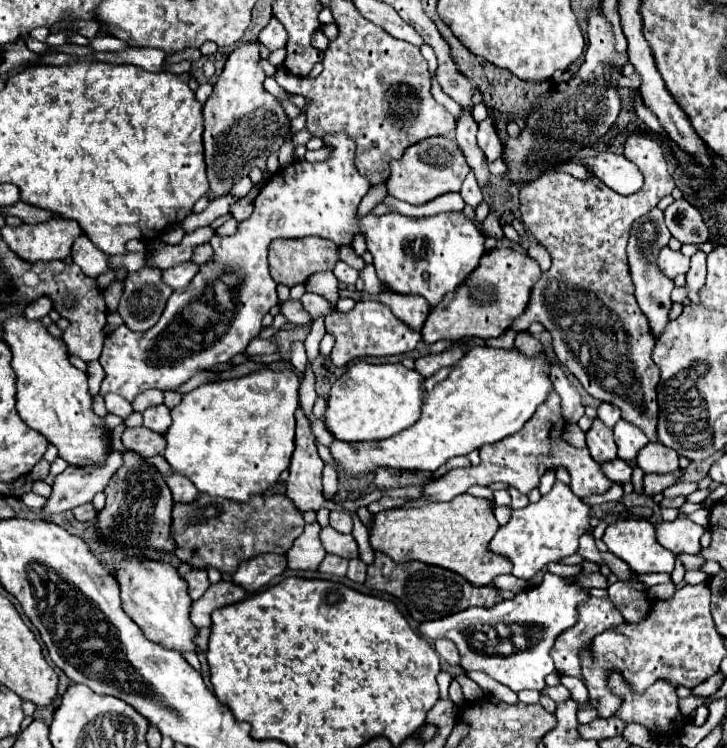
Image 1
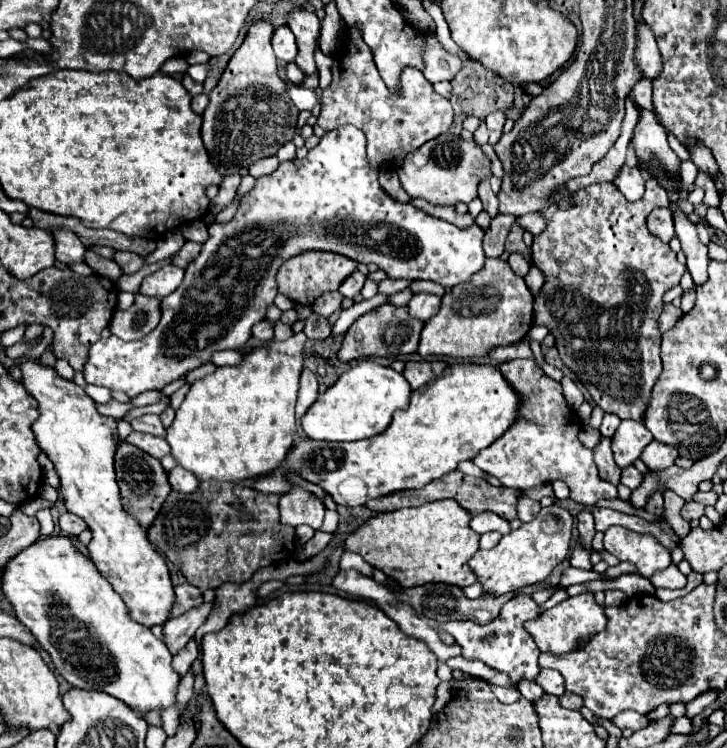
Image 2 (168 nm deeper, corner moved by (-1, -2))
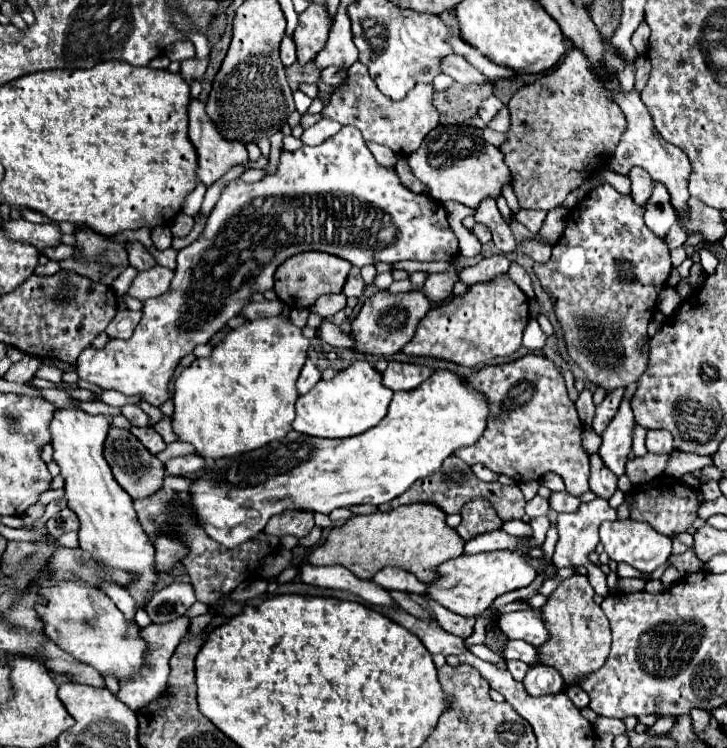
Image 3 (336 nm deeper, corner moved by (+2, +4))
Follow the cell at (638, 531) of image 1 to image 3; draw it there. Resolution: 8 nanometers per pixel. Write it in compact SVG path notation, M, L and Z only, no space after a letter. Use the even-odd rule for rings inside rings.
M633 519L605 521L599 527L599 539L601 539L609 559L613 559L617 563L629 563L631 567L635 567L643 573L653 573L657 567L665 565L671 555L671 539L657 533L653 527L649 527L649 523L643 523L643 521L633 521Z

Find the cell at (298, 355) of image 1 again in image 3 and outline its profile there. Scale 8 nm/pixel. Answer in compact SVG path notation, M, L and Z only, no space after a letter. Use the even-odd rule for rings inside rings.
M307 359L301 375L299 375L299 381L297 381L297 391L299 395L305 395L311 387L315 387L317 383L321 381L321 371Z

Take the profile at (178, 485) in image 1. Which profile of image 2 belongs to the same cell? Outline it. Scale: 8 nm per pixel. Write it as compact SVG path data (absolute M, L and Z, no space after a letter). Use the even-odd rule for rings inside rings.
M174 467L168 477L170 477L172 489L178 491L178 493L192 493L192 491L198 487L198 483L200 483L200 481L198 481L190 471L186 471L184 467Z

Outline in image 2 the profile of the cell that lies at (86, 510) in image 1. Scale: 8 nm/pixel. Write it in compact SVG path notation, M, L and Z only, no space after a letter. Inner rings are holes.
M64 513L64 515L60 515L60 529L64 535L78 535L86 529L86 523L84 523L84 519L76 517L74 513Z

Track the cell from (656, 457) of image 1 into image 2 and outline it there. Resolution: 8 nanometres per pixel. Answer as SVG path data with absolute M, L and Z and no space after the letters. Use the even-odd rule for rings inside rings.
M652 441L644 451L642 451L642 461L644 465L650 469L650 471L662 471L662 469L668 469L674 465L678 457L678 451L672 449L670 445L666 443L660 443L660 441Z

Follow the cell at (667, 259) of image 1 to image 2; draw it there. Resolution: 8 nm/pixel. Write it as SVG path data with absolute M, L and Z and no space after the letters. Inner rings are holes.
M650 175L650 179L646 181L646 193L640 201L626 201L624 195L612 185L612 183L594 183L588 185L576 193L570 193L566 189L566 185L560 185L560 189L556 189L556 193L552 193L552 197L548 199L548 209L542 209L542 217L546 219L546 229L534 237L532 243L532 259L534 263L540 267L540 271L544 273L546 283L542 285L540 293L534 297L534 325L544 325L550 329L550 333L556 339L556 347L560 351L560 359L564 361L564 365L582 381L582 385L588 389L588 393L592 395L594 403L604 409L606 413L614 413L620 419L634 419L634 421L644 421L644 409L648 409L648 401L652 397L652 385L658 381L660 373L662 373L662 361L660 361L660 329L658 329L658 317L662 313L662 295L680 283L680 277L686 271L686 265L678 263L676 253L670 249L668 243L662 243L658 237L654 237L648 229L646 229L646 217L650 215L652 209L656 207L670 207L670 193L660 185L660 179L656 175ZM558 201L568 201L568 207L560 207Z

